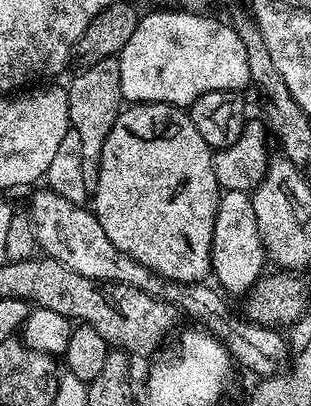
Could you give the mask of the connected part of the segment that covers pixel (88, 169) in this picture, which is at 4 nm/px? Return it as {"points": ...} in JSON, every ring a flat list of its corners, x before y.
{"points":[[118,56,101,58,97,62,80,67,80,72,66,85,69,102,71,131,81,138,81,170,88,190,94,189,101,162,101,150,105,150,105,138,113,130,125,101,121,94,121,66]]}

